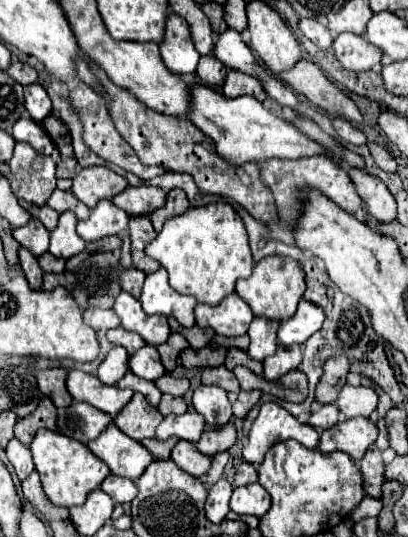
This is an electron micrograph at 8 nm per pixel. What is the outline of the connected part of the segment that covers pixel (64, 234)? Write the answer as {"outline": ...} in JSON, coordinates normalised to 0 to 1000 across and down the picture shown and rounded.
{"outline":[[[154,395],[145,402],[145,421],[125,432],[125,454],[120,454],[120,469],[130,477],[164,484],[208,462],[203,443],[194,443],[194,436],[184,432],[184,417],[189,417],[184,399]]]}

